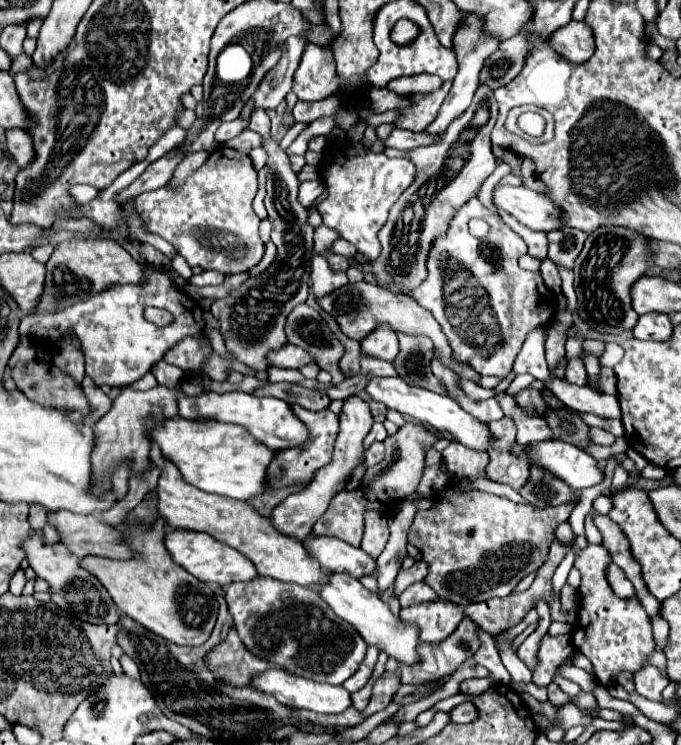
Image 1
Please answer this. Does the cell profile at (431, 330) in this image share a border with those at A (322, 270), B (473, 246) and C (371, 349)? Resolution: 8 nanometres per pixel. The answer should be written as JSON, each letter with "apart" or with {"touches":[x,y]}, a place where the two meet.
{"A":{"touches":[333,291]},"B":{"touches":[444,335]},"C":{"touches":[377,327]}}

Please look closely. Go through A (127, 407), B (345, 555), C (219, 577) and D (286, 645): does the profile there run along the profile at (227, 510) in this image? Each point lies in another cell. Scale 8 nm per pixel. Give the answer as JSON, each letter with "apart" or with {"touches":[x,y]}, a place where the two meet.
{"A":{"touches":[149,451]},"B":{"touches":[315,558]},"C":{"touches":[220,542]},"D":{"touches":[286,581]}}

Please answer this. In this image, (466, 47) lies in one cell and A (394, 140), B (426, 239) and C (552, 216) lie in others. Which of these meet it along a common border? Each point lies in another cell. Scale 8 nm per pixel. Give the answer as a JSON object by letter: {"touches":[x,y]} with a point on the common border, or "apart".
{"A":{"touches":[433,134]},"B":{"touches":[464,111]},"C":"apart"}

